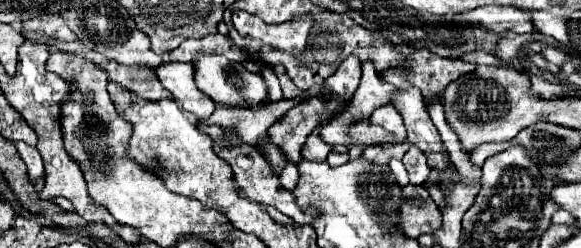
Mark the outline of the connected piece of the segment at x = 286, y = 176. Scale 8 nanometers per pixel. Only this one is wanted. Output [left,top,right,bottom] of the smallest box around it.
[279,163,299,191]

